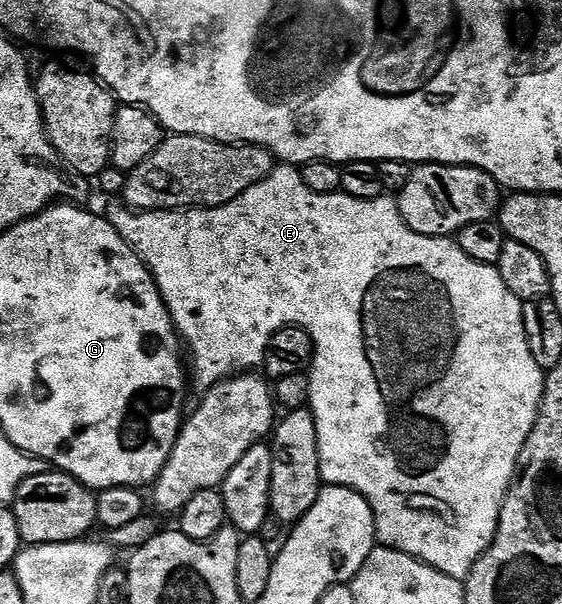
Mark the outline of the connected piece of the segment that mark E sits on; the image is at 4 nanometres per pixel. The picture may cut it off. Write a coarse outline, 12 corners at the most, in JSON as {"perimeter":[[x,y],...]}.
{"perimeter":[[394,197],[105,217],[210,388],[311,337],[319,477],[466,579],[545,371]]}

